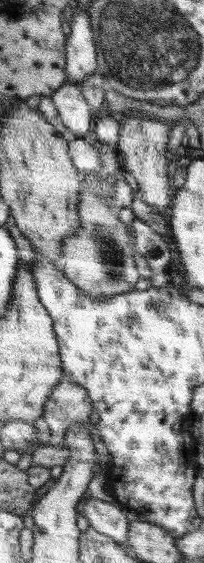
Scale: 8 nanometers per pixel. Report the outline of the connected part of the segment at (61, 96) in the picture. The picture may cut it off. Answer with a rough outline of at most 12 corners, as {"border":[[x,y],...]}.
{"border":[[76,83],[52,96],[62,123],[76,136],[92,131],[92,110]]}

